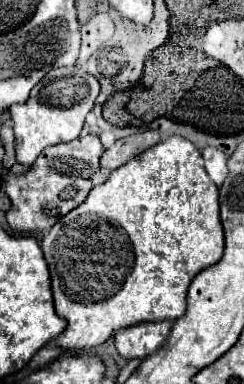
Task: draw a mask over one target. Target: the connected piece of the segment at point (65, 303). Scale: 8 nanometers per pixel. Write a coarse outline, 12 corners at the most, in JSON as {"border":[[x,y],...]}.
{"border":[[183,136],[43,238],[65,354],[177,320],[225,250]]}

